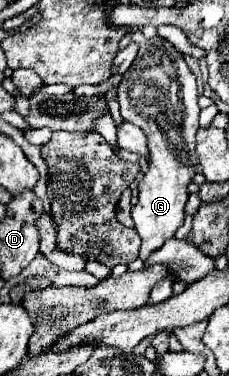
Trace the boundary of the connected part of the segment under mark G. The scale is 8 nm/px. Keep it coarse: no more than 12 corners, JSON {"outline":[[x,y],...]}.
{"outline":[[139,39],[117,87],[147,135],[133,207],[139,259],[185,217],[195,175],[195,75],[165,39]]}

